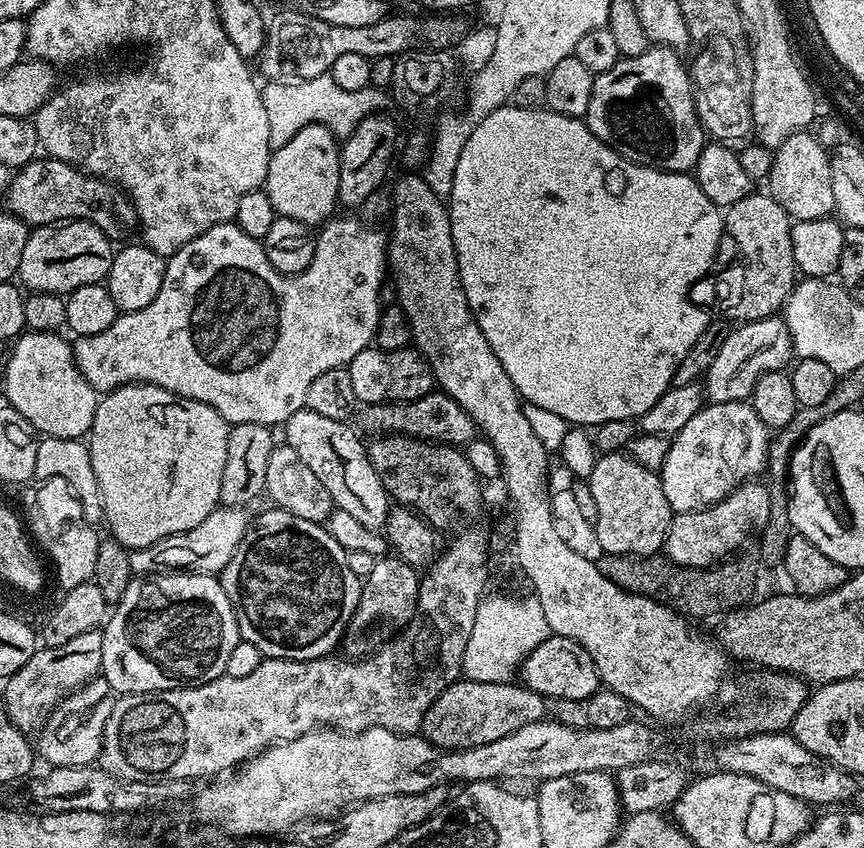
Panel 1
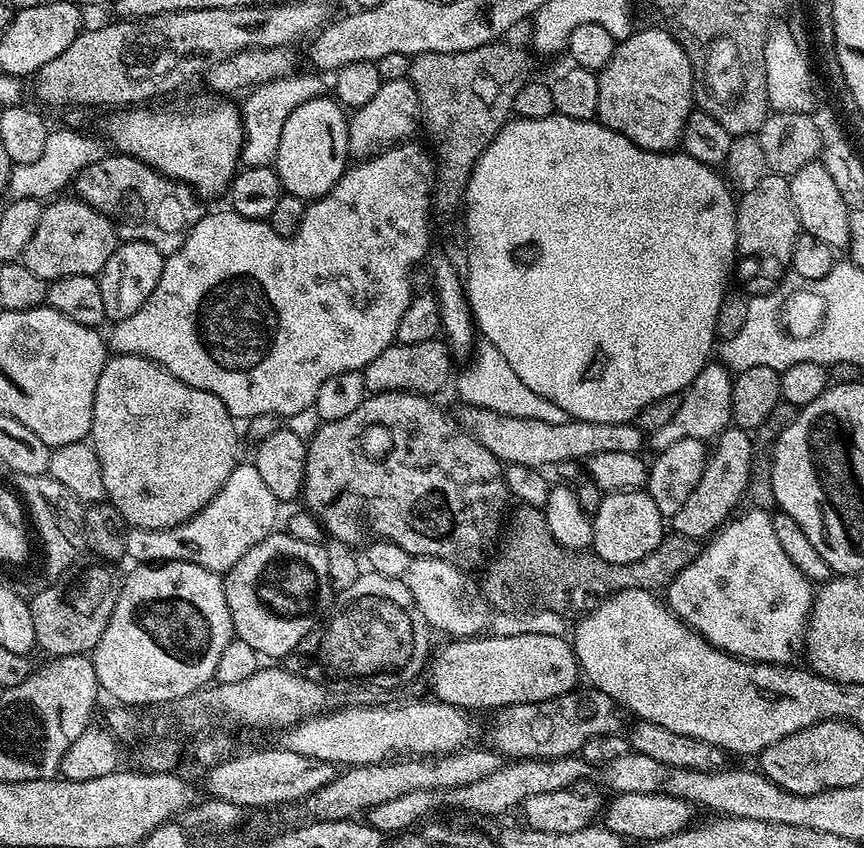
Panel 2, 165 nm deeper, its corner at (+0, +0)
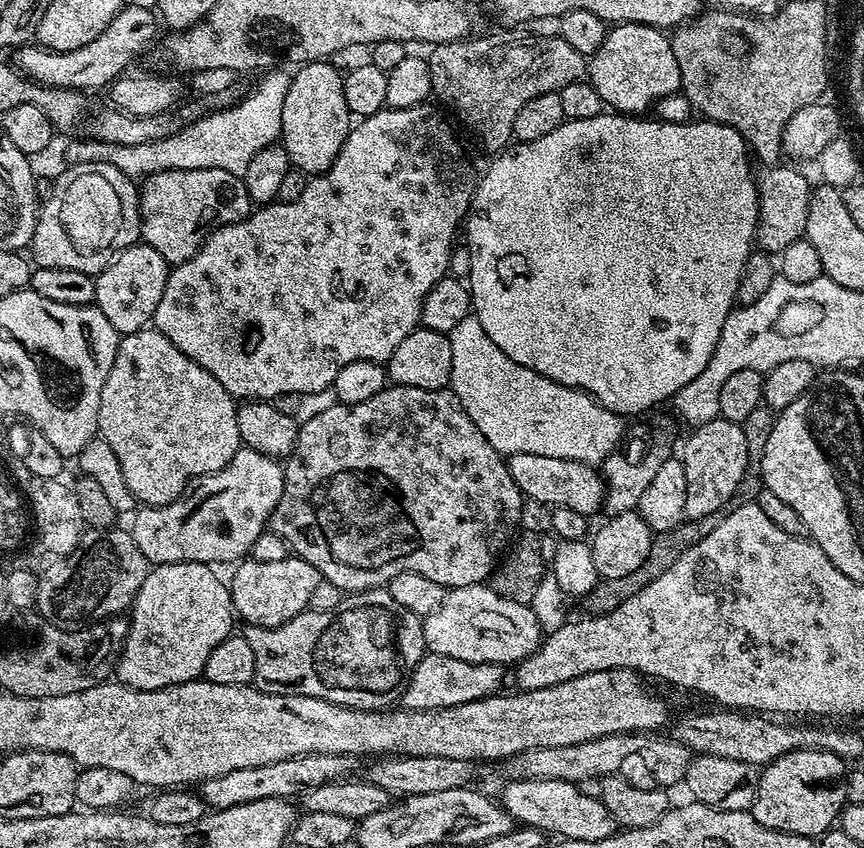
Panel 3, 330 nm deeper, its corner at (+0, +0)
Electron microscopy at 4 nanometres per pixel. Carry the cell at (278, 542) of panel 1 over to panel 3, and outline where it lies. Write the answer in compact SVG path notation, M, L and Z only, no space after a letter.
M295 554L282 558L280 562L258 562L244 558L235 568L236 573L230 579L233 613L239 619L241 616L245 625L253 624L263 628L282 626L305 611L310 602L310 594L314 594L314 586L318 586L322 579L319 570Z

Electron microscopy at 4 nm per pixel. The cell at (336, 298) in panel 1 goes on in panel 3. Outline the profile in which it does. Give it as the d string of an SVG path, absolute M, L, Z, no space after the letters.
M425 102L409 108L385 106L378 114L370 114L353 123L338 158L334 158L327 172L309 179L306 190L302 190L302 198L289 204L273 202L257 207L245 220L211 229L198 251L169 271L166 290L162 290L158 310L154 310L152 315L152 324L166 334L166 338L186 354L186 358L198 362L202 370L210 370L210 374L214 374L214 378L218 378L218 382L222 382L229 394L240 402L275 402L278 394L298 394L300 397L314 394L331 388L334 378L338 378L338 370L342 370L342 366L350 366L350 362L387 362L394 350L398 350L402 338L420 324L420 311L422 302L426 302L426 294L430 294L442 277L449 275L448 263L452 260L456 227L465 223L476 192L477 173L472 173L472 164L464 157L464 148L443 114L435 103Z

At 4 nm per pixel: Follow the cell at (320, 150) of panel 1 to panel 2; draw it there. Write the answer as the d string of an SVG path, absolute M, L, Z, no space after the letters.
M325 94L310 102L302 102L302 106L298 106L298 110L286 118L274 167L281 189L287 195L297 196L306 202L318 200L336 185L349 164L348 116L331 95Z

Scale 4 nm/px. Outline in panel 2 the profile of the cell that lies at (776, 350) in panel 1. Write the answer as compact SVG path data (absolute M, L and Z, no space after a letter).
M710 362L694 378L689 388L684 389L679 397L680 405L672 412L672 417L657 430L651 433L650 444L656 450L669 448L674 442L682 442L684 438L711 441L732 424L732 381L733 373L719 362Z

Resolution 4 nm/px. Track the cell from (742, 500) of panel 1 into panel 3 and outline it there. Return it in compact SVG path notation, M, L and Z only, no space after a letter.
M723 418L697 424L689 432L692 433L689 434L682 453L686 470L684 515L689 520L701 520L704 516L716 516L729 507L731 495L738 488L747 468L746 437L741 425Z

